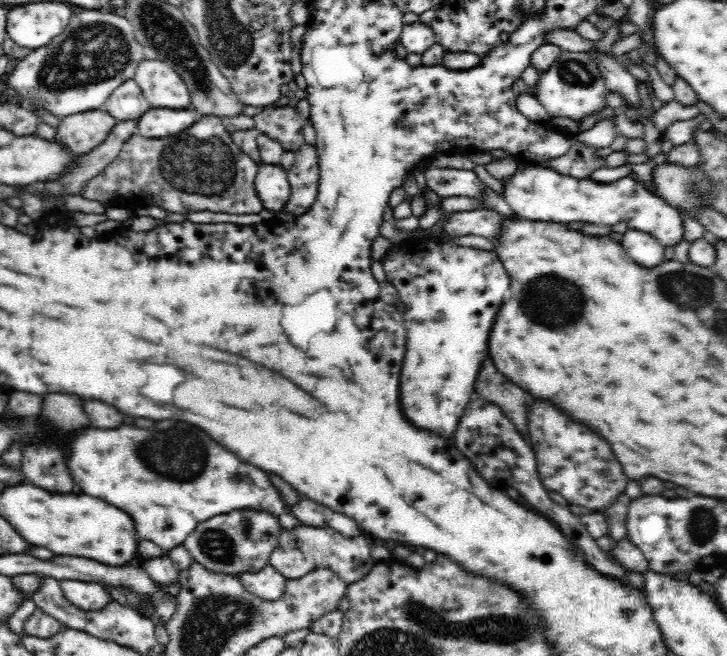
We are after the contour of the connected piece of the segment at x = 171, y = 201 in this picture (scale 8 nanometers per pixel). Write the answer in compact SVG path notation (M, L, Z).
M202 116L194 126L172 138L130 136L118 158L88 180L80 196L114 206L158 206L184 216L202 210L238 216L258 214L264 210L256 192L258 170L258 164L226 132L226 120Z

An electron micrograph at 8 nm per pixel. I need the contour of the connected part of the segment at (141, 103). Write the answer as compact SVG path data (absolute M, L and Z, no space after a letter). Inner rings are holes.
M128 80L118 86L104 104L104 112L108 112L116 122L140 120L150 108L152 104L144 98L142 88L136 84L136 80Z

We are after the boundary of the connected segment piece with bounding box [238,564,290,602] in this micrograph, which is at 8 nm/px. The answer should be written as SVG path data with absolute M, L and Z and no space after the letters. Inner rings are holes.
M272 564L266 566L264 570L258 570L256 574L240 574L238 578L246 586L248 592L252 592L254 596L268 600L268 602L280 600L290 582L290 578L282 576Z

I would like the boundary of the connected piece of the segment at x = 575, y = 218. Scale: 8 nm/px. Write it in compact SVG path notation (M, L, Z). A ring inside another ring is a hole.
M522 164L518 170L500 180L502 184L502 198L514 210L516 216L522 216L532 222L556 222L556 224L570 224L570 222L584 222L584 224L608 224L614 226L618 222L626 222L630 230L640 230L664 246L674 246L682 238L682 222L684 216L668 206L660 196L654 192L650 194L630 176L622 178L612 184L596 184L590 178L578 180L572 176L564 176L550 166L542 164Z

